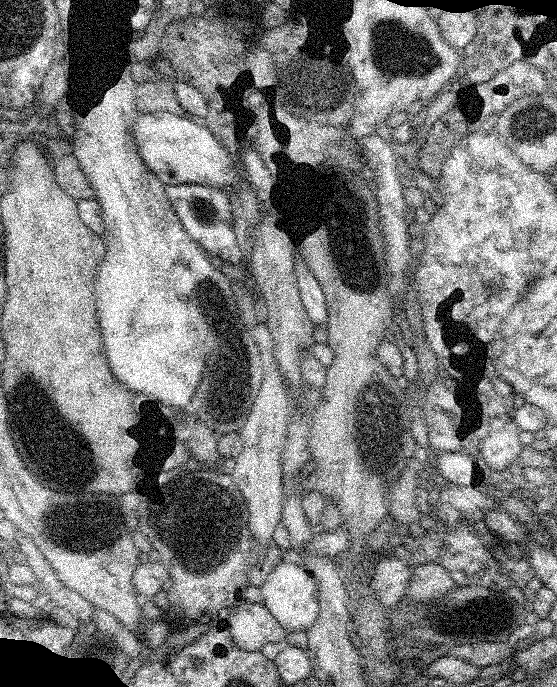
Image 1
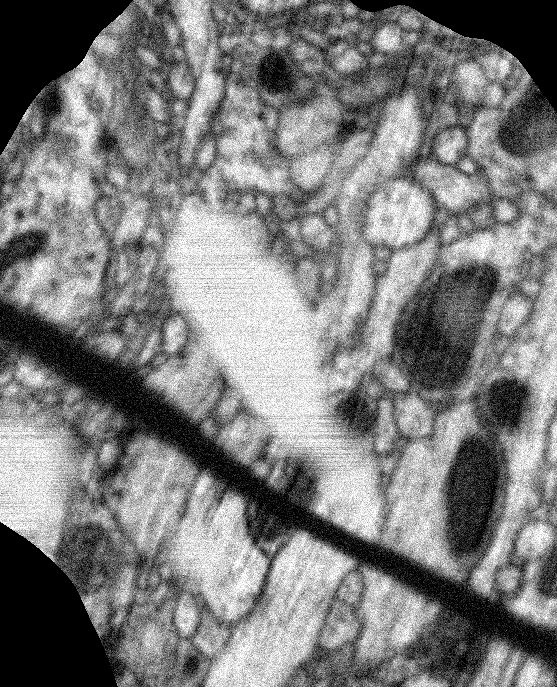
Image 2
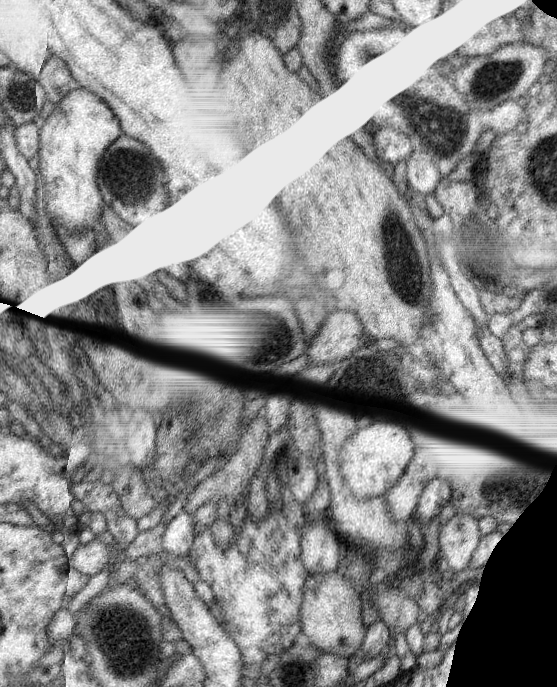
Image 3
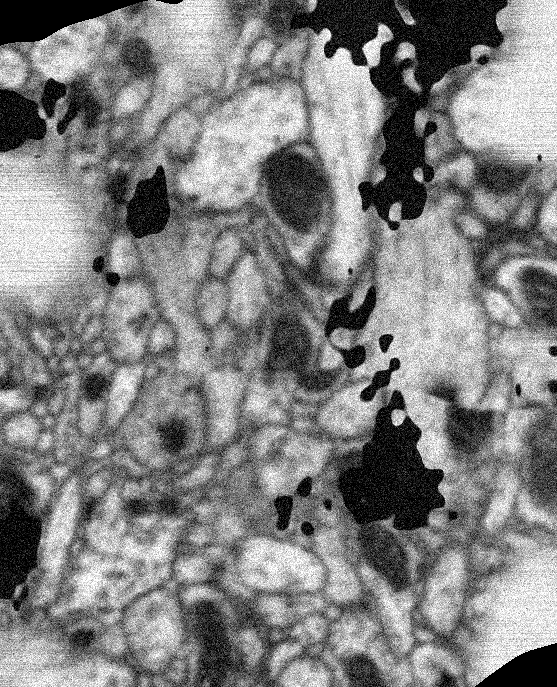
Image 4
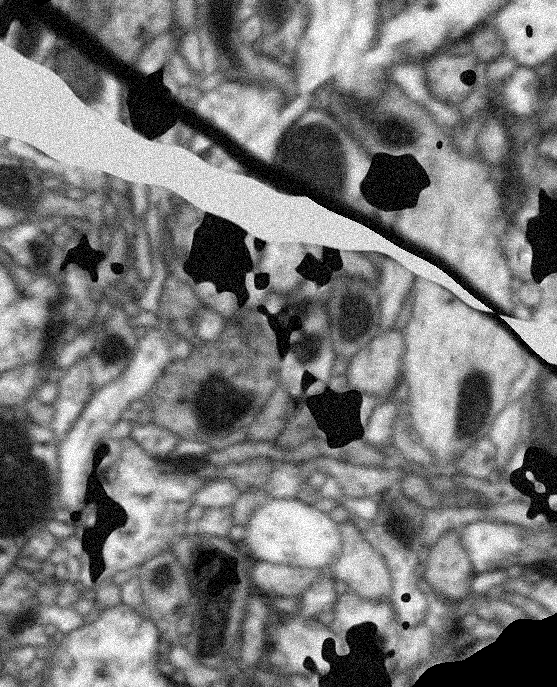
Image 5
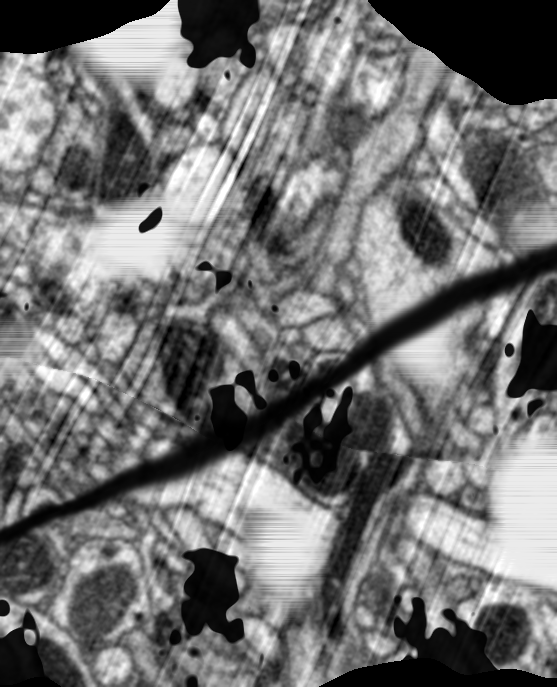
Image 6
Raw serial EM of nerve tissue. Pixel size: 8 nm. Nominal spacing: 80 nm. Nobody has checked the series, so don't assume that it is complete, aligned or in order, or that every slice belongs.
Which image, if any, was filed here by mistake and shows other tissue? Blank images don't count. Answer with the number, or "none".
none

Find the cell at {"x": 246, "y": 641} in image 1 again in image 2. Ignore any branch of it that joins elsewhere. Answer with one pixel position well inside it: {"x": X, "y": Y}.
{"x": 456, "y": 193}

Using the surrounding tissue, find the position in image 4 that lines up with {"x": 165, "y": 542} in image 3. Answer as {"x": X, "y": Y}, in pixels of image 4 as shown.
{"x": 84, "y": 480}

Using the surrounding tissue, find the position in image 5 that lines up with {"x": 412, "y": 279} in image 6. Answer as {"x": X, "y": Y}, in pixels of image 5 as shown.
{"x": 447, "y": 391}

